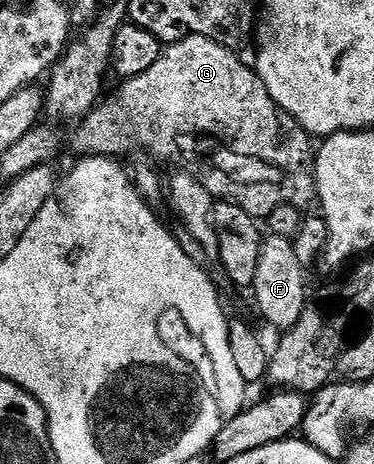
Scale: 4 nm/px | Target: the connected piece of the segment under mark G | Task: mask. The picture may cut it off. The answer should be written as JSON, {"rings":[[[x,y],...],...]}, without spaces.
{"rings":[[[186,35],[170,44],[148,71],[126,80],[122,86],[112,103],[100,102],[72,130],[76,130],[71,135],[71,147],[76,156],[120,157],[140,147],[163,163],[193,171],[216,200],[236,204],[260,221],[281,205],[293,205],[307,211],[316,204],[318,195],[312,136],[289,112],[281,109],[277,101],[273,101],[258,73],[242,63],[228,47],[209,37]]]}

